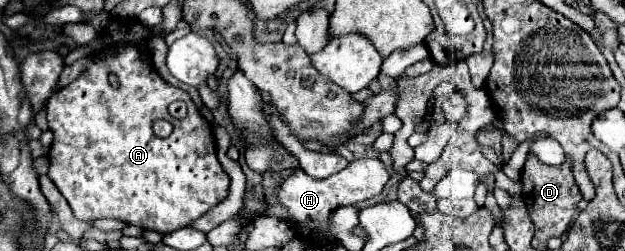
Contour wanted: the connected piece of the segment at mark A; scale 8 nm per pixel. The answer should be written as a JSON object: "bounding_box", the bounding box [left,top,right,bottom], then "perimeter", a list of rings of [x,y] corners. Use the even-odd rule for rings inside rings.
{"bounding_box":[46,16,230,234],"perimeter":[[[112,16],[108,26],[100,34],[102,48],[98,56],[94,56],[94,62],[90,62],[72,84],[58,90],[46,102],[48,124],[54,134],[54,142],[48,154],[48,176],[56,184],[60,194],[68,200],[78,220],[94,222],[98,218],[116,218],[144,230],[156,230],[160,234],[190,226],[212,206],[220,204],[228,196],[230,188],[230,176],[222,170],[216,158],[212,126],[194,106],[188,92],[170,86],[150,64],[146,44],[150,40],[150,30],[140,20]],[[110,74],[118,78],[118,88],[110,86]],[[174,100],[186,102],[188,116],[184,120],[172,118],[168,114],[168,104]],[[154,120],[172,122],[172,134],[168,138],[154,136]]]}

